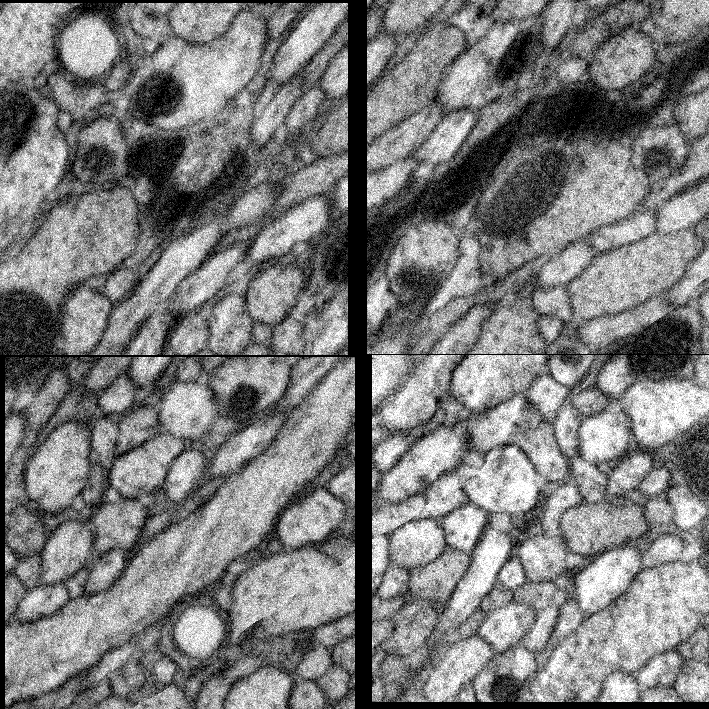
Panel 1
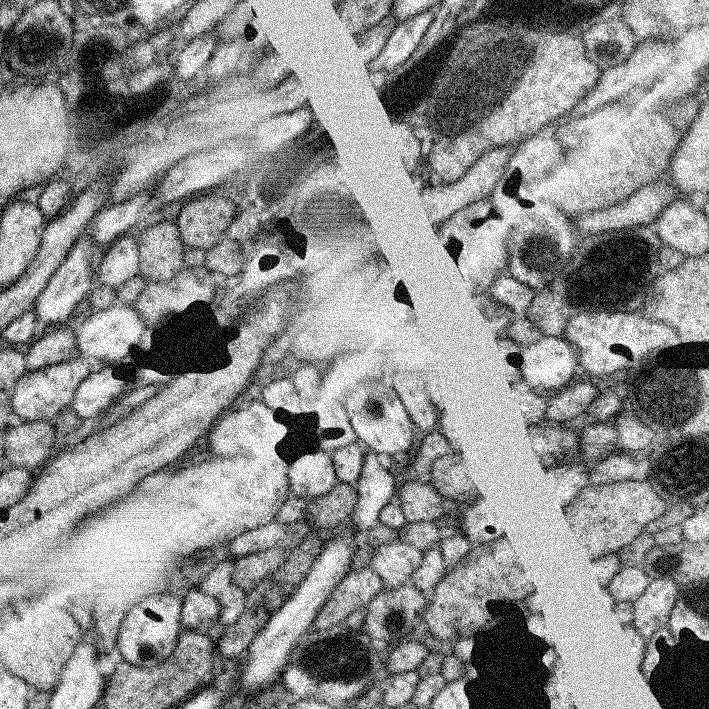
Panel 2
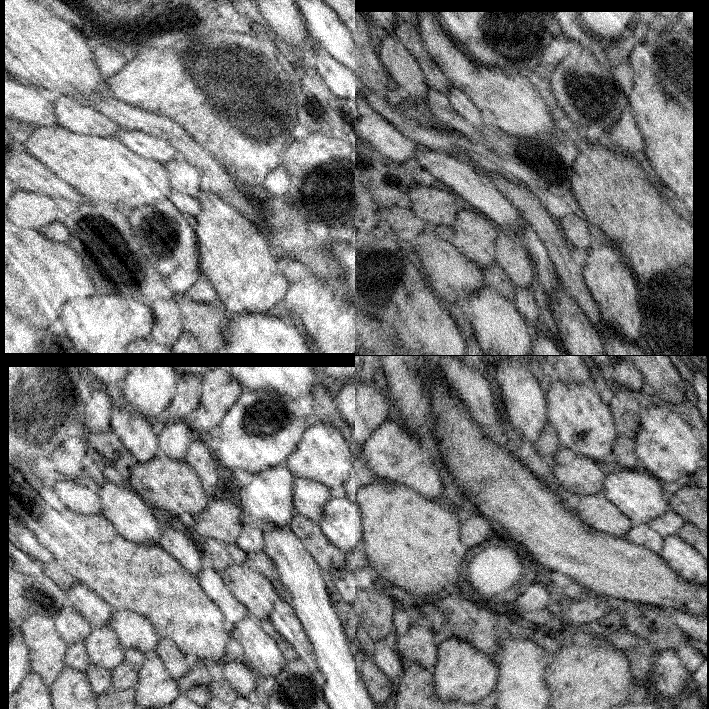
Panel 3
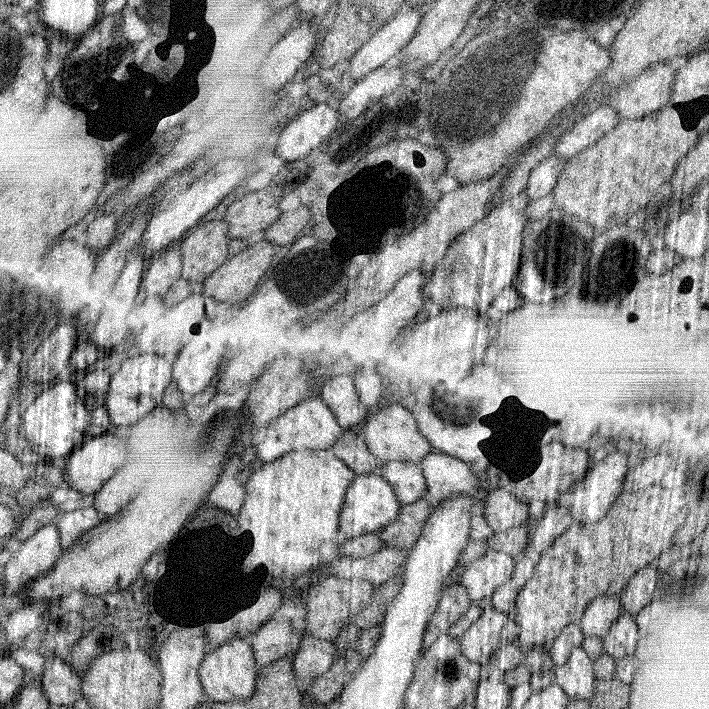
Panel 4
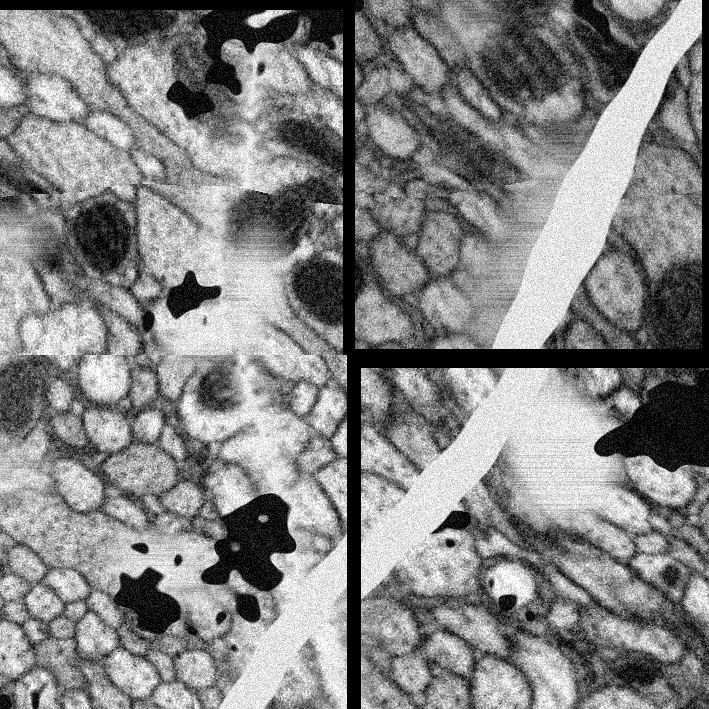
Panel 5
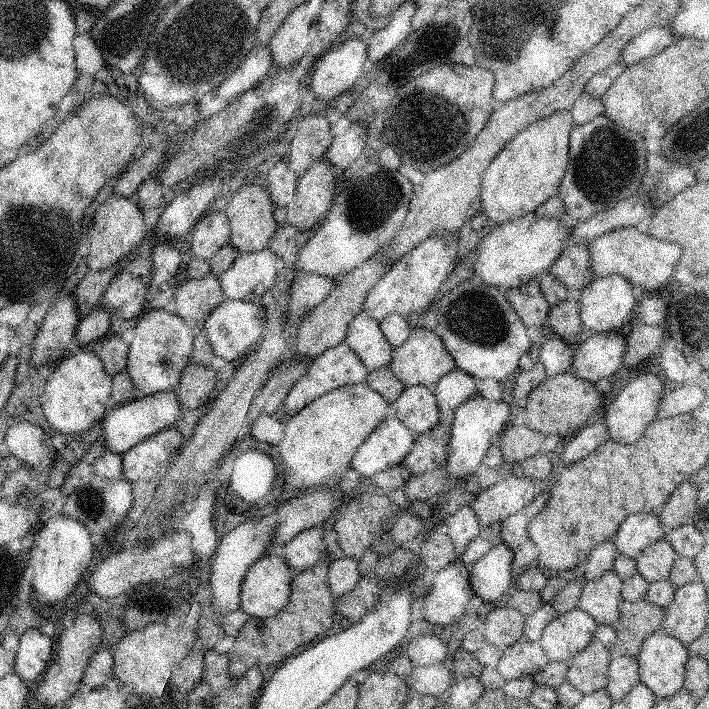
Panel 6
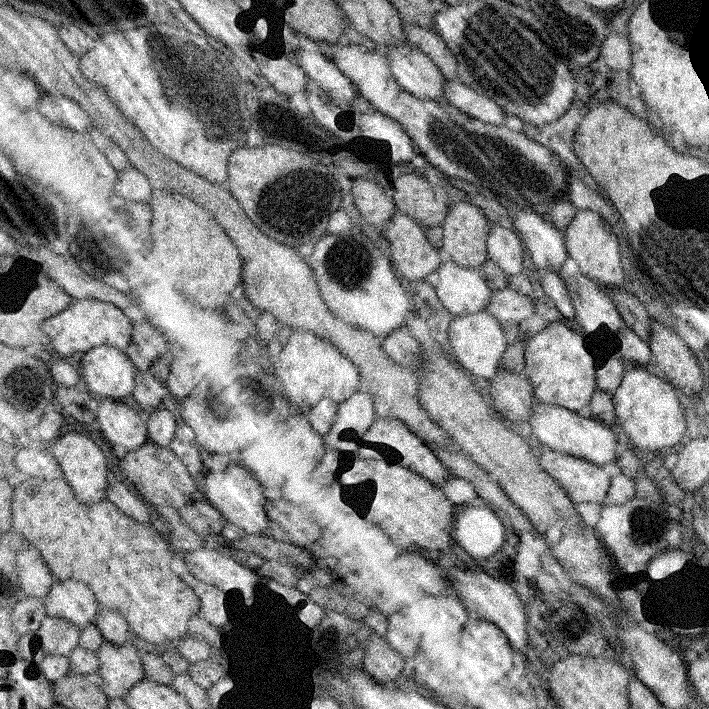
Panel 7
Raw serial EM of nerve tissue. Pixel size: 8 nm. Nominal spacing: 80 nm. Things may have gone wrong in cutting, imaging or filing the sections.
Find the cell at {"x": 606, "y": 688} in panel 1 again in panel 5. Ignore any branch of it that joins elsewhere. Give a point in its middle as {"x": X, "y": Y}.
{"x": 68, "y": 583}

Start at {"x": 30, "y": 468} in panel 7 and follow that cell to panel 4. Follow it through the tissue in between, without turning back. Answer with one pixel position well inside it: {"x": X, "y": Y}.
{"x": 647, "y": 474}

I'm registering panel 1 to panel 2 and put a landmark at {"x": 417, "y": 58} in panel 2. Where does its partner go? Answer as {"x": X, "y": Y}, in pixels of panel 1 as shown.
{"x": 458, "y": 161}

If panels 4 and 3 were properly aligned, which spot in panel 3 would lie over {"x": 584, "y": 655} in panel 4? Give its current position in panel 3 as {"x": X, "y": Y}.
{"x": 147, "y": 666}

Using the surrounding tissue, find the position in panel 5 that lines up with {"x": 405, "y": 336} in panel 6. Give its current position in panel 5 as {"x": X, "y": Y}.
{"x": 294, "y": 408}

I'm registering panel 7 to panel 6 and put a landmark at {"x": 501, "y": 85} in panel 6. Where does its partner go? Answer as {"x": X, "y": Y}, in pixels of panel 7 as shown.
{"x": 221, "y": 167}

